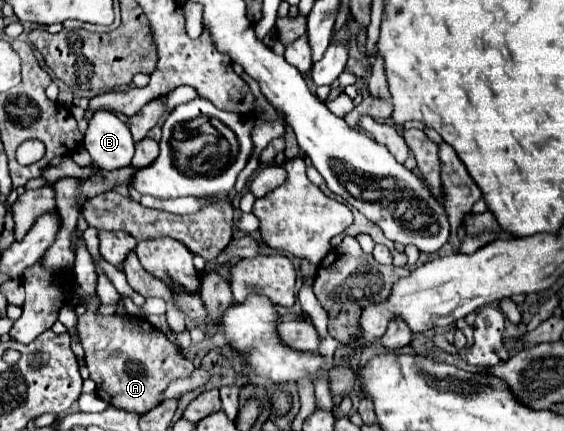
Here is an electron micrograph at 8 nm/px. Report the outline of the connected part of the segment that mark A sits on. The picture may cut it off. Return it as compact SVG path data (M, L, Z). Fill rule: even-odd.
M97 294L79 297L79 302L86 303L88 310L79 318L77 330L85 348L85 364L97 384L97 394L111 406L139 414L149 412L159 404L161 392L173 380L189 376L195 366L145 318L129 314L97 314L95 303L99 305L99 302L96 299L99 299Z

